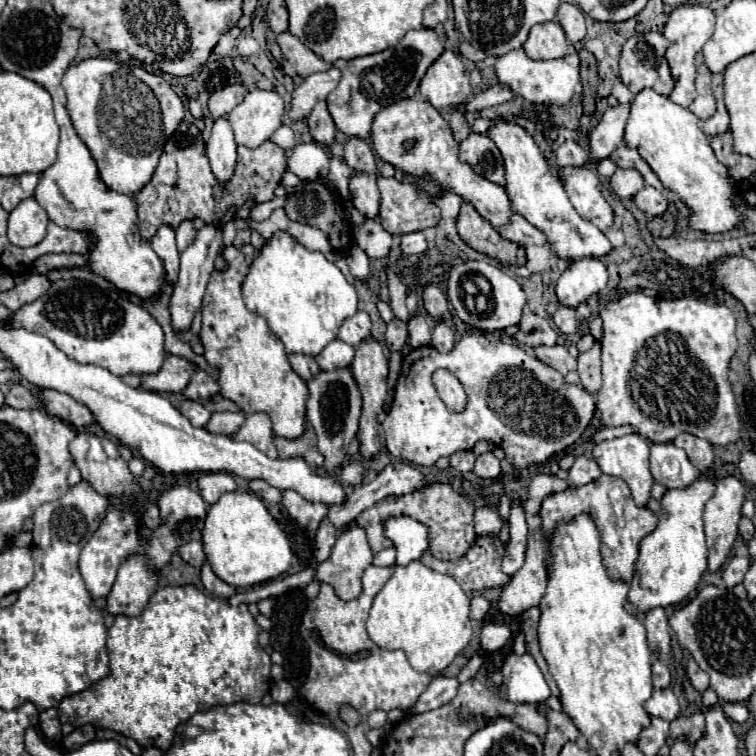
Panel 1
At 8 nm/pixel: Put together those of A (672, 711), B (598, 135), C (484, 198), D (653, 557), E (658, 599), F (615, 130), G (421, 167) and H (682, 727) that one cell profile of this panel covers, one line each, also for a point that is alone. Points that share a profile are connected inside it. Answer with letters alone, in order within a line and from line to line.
A
B F
C G
D E
H

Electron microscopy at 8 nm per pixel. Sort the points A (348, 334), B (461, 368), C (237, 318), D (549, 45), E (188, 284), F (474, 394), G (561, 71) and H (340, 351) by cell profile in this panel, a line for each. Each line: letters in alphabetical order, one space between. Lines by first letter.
A
B F
C
D
E
G
H

